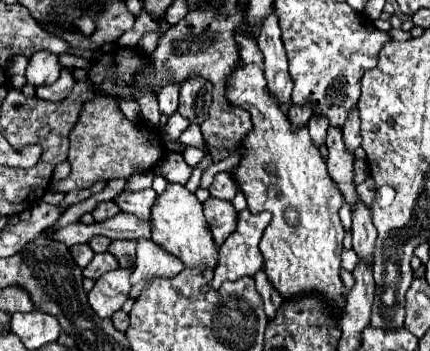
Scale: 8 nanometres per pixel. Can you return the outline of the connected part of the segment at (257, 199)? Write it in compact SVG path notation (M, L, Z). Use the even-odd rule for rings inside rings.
M237 27L235 43L239 47L239 63L227 81L227 103L233 107L245 107L251 113L253 131L241 139L241 161L231 177L237 189L245 195L249 211L271 211L273 215L259 245L265 259L263 271L283 299L319 293L331 309L343 313L345 289L339 277L341 241L345 235L339 221L343 197L339 197L339 189L331 181L325 159L313 145L307 127L293 129L287 115L281 111L279 101L267 91L267 81L263 77L263 53L257 47L255 35L251 35L251 29ZM263 163L275 165L279 175L271 177L265 173ZM287 207L299 213L297 229L289 227L283 219Z

